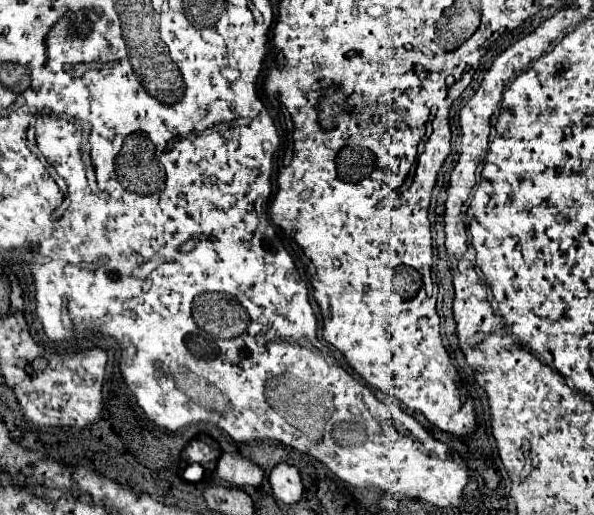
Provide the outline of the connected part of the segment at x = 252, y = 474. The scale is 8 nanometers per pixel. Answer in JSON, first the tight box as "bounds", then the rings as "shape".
{"bounds":[217,454,263,488],"shape":[[[223,454],[217,464],[217,476],[227,486],[245,488],[259,486],[263,480],[263,470],[239,454]]]}

